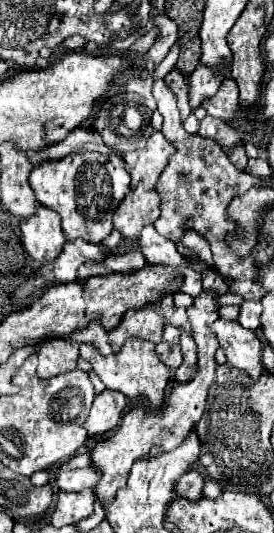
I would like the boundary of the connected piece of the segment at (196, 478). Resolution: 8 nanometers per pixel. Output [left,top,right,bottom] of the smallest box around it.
[174,469,204,501]

